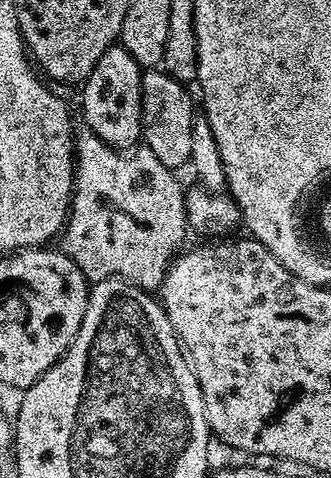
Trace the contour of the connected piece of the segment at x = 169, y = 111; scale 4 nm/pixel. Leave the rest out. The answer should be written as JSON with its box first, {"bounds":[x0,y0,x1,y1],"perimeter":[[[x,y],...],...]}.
{"bounds":[143,70,193,170],"perimeter":[[[149,70],[143,75],[143,96],[145,98],[144,143],[163,162],[163,166],[174,170],[188,165],[193,158],[191,136],[193,134],[193,100],[184,83],[171,77],[164,70]]]}

